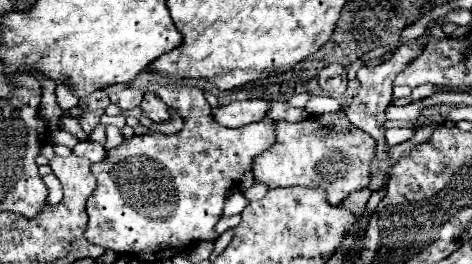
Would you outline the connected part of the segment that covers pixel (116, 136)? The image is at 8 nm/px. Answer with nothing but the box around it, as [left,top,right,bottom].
[104,126,124,151]

